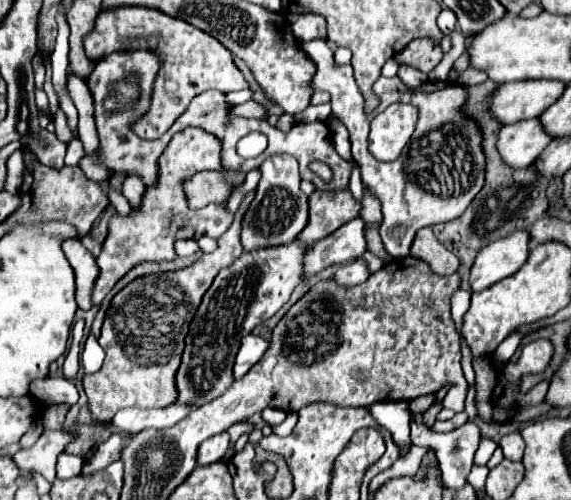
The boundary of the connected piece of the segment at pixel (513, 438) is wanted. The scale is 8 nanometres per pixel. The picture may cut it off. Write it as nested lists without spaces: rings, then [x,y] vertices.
[[[509,433],[505,437],[501,437],[499,447],[503,451],[503,455],[511,461],[521,461],[523,459],[523,451],[525,451],[525,443],[521,439],[519,433]]]

